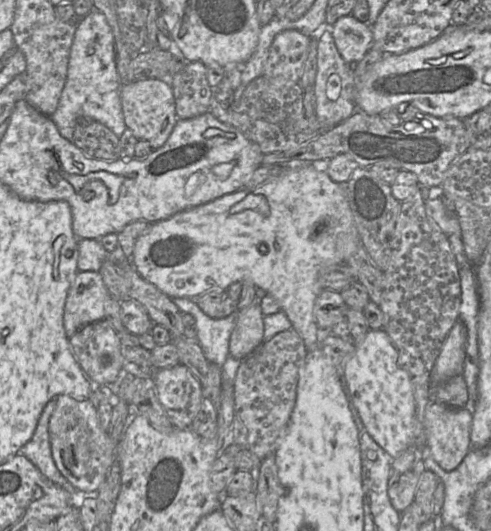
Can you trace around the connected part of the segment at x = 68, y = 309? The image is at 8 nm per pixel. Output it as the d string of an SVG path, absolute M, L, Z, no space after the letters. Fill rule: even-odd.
M99 271L77 273L64 308L64 328L69 340L84 326L108 316L110 298L112 297Z

